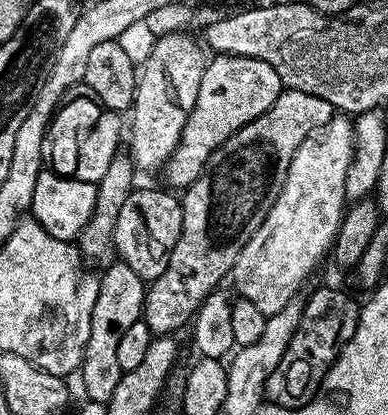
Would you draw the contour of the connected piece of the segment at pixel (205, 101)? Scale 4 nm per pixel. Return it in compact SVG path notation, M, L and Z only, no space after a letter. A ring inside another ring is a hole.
M242 55L213 56L205 64L202 83L198 87L198 99L194 99L186 127L182 127L178 147L174 147L162 170L162 176L170 183L168 185L176 191L183 191L192 185L194 179L202 175L212 152L242 127L246 127L246 123L267 113L281 91L278 71L274 71L270 63Z

